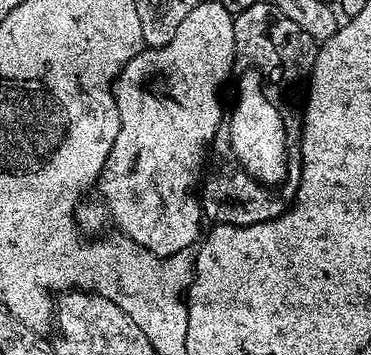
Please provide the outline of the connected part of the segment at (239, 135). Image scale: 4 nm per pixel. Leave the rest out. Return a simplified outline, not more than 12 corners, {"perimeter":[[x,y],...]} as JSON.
{"perimeter":[[255,70],[227,120],[239,170],[265,185],[288,175],[288,131]]}

